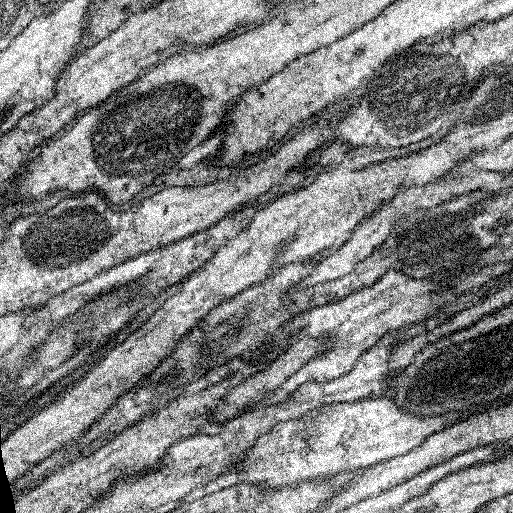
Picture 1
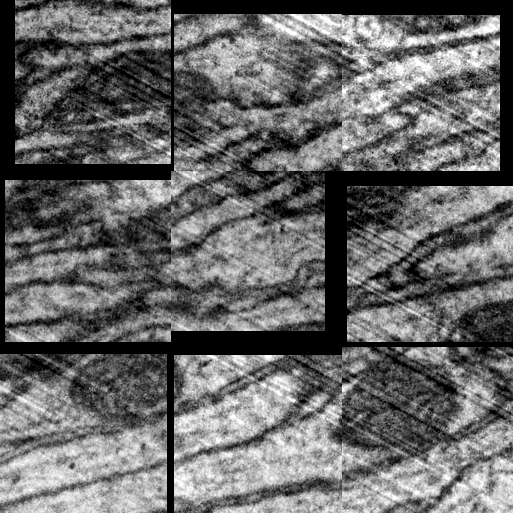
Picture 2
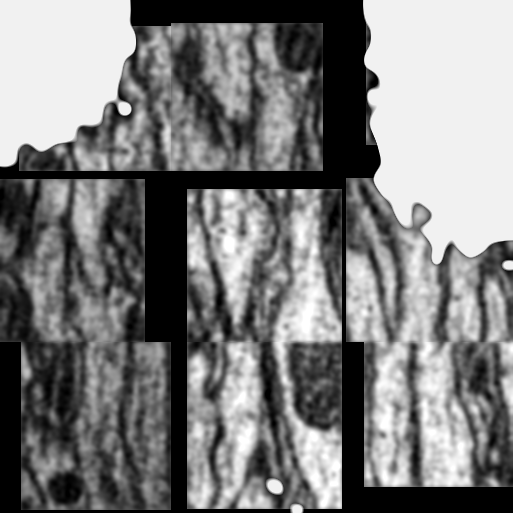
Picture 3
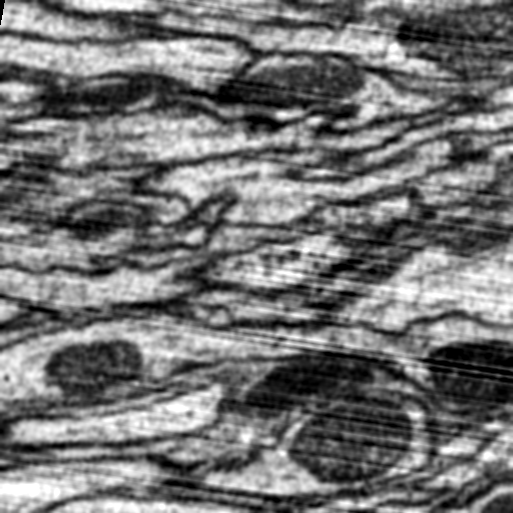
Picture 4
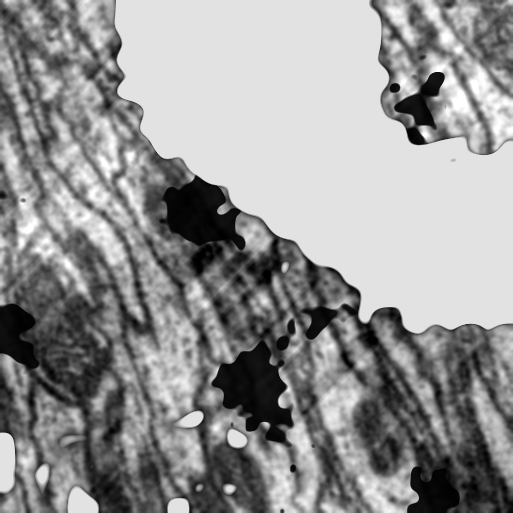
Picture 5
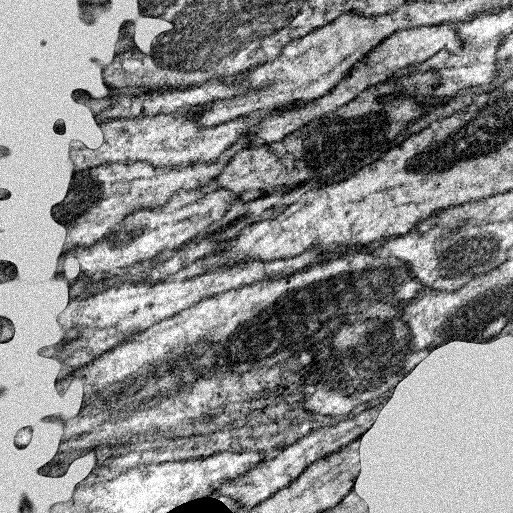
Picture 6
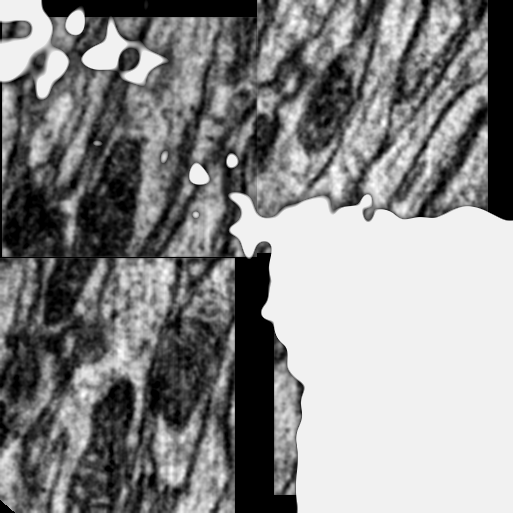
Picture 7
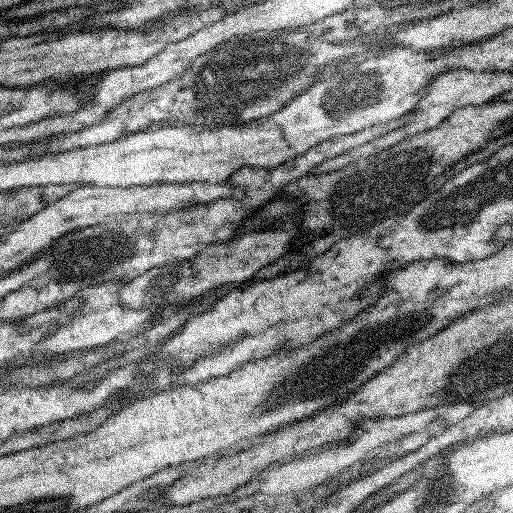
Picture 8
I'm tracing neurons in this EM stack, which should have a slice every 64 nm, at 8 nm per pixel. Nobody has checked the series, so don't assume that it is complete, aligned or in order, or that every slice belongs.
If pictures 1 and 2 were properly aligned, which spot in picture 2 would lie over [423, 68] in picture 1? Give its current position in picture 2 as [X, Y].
[112, 403]

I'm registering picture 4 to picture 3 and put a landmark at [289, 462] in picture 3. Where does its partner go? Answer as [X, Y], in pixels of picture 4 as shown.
[10, 339]

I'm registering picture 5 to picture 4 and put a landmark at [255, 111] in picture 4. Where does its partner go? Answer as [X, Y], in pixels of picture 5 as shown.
[86, 355]

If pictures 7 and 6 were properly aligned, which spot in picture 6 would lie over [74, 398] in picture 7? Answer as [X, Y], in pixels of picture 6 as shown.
[444, 201]

